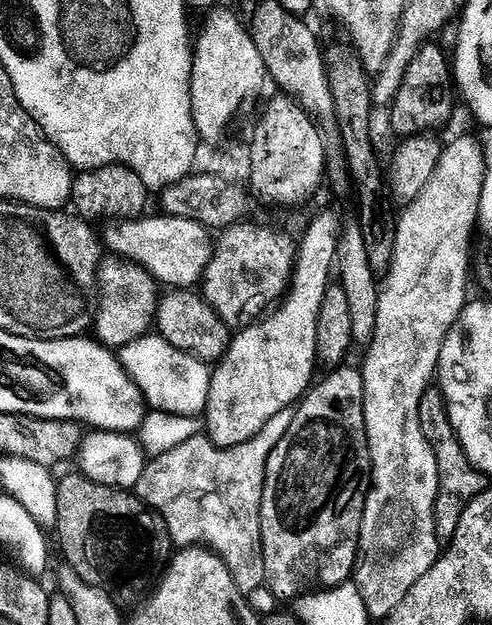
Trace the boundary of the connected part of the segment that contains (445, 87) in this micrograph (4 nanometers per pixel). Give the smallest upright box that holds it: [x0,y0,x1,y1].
[390,43,457,138]

